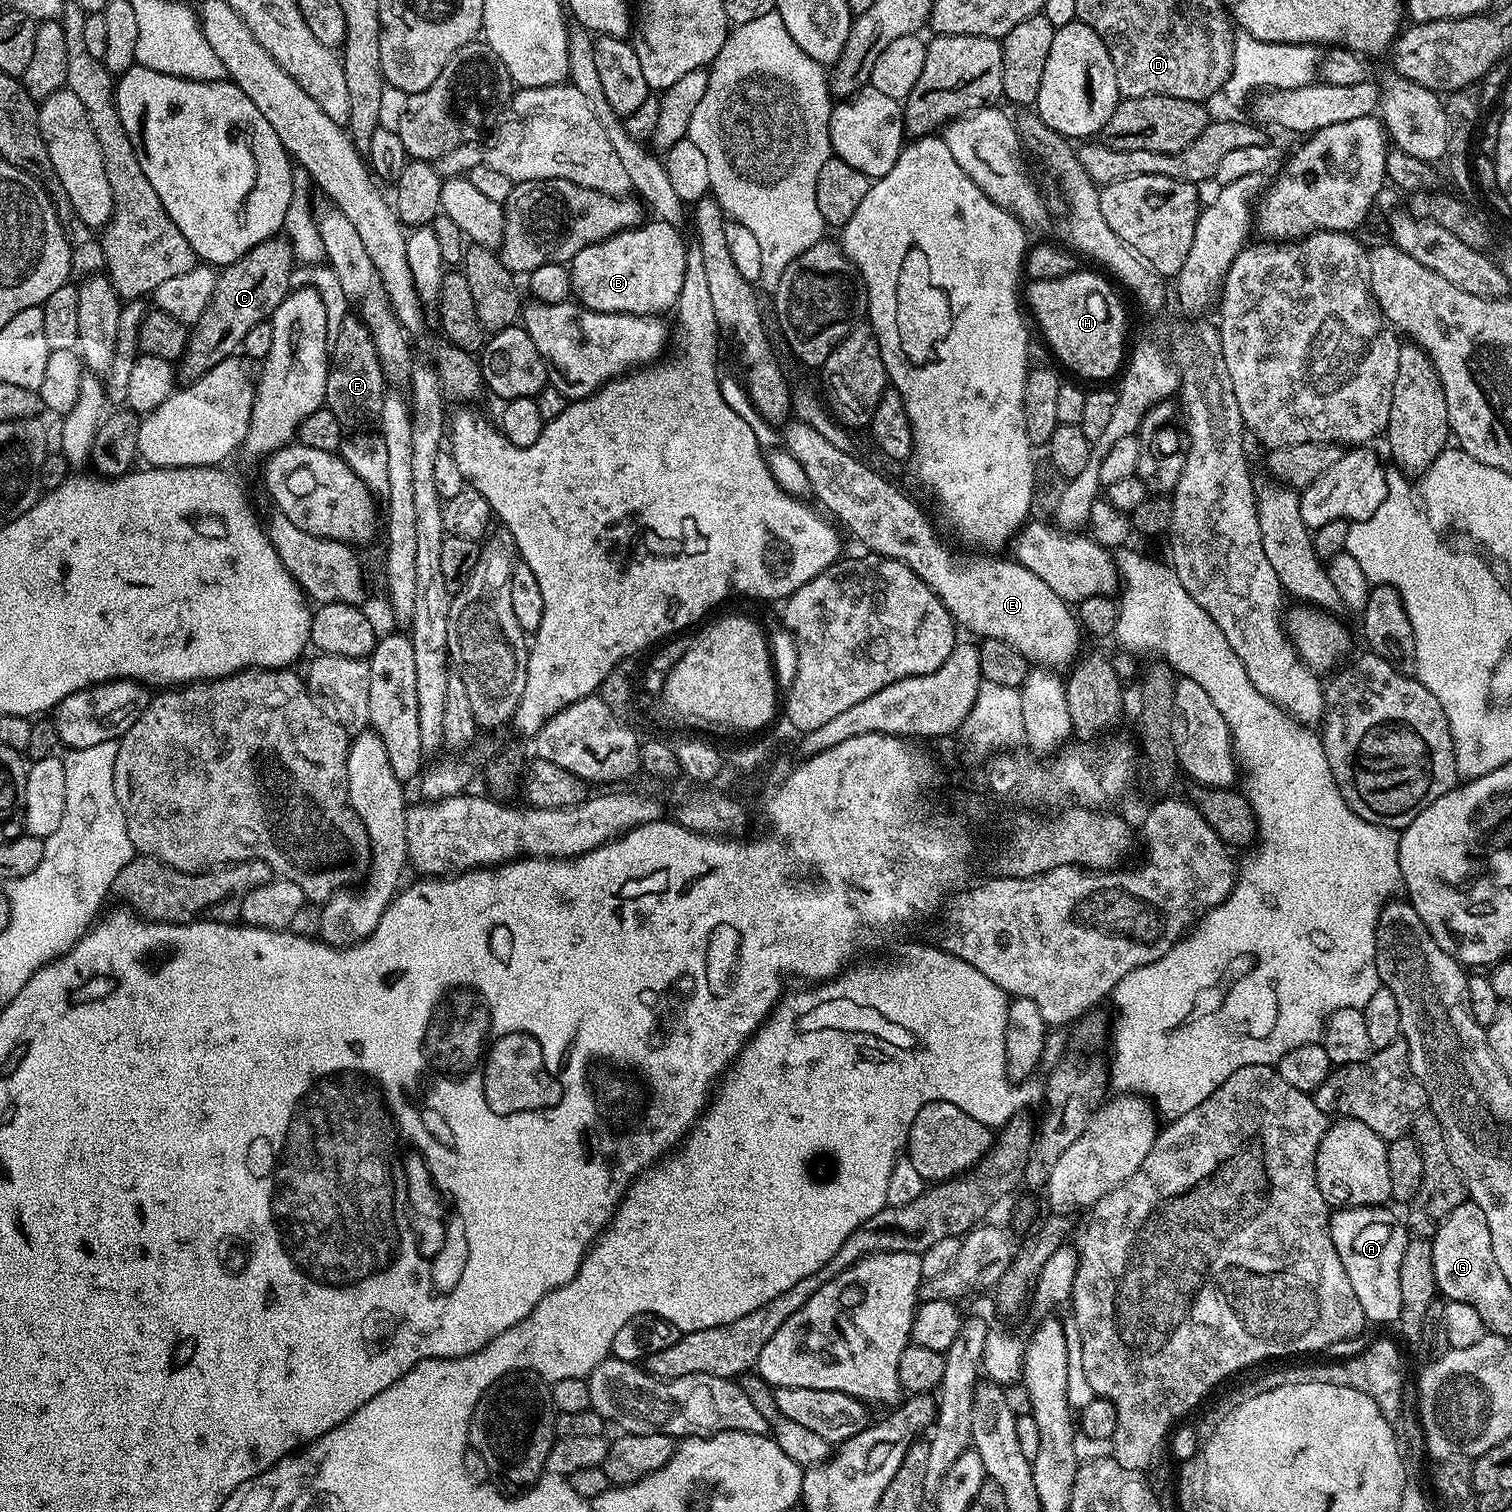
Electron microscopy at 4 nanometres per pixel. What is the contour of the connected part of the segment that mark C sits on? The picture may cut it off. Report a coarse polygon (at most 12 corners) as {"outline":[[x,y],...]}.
{"outline":[[292,244],[223,265],[178,361],[184,384],[241,351],[292,284]]}

